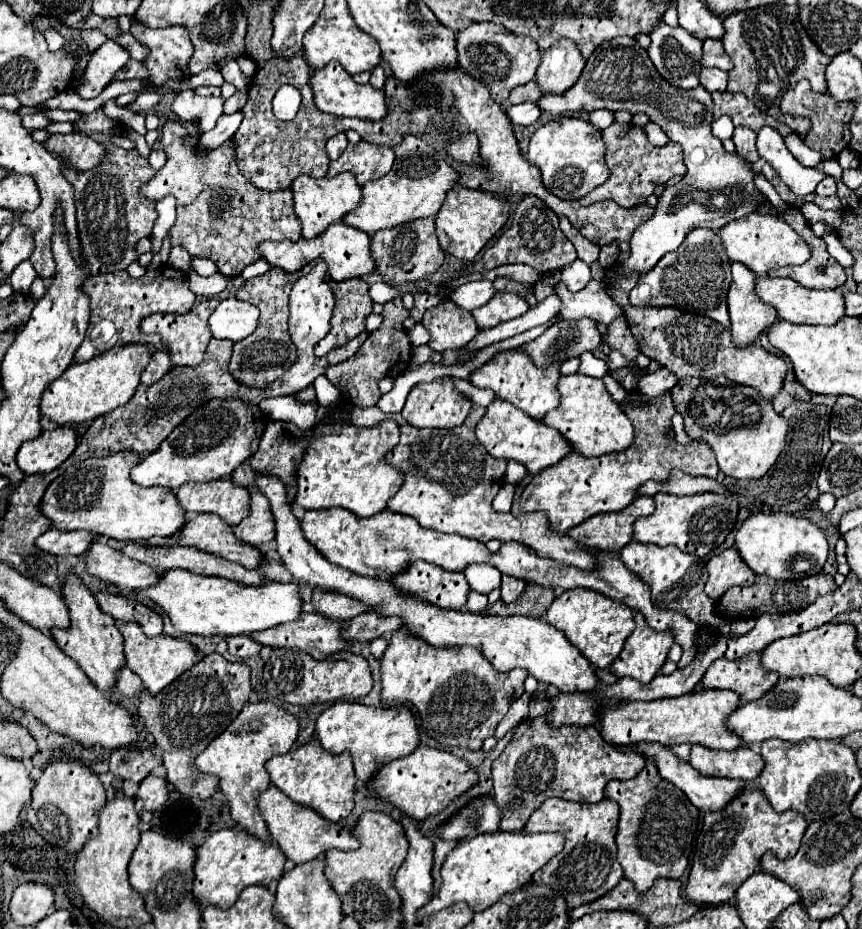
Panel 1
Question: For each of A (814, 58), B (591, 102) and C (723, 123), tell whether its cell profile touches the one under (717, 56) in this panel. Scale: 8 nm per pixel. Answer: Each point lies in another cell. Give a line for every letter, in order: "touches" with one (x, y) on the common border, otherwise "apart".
A: touches (727, 54)
B: apart
C: apart

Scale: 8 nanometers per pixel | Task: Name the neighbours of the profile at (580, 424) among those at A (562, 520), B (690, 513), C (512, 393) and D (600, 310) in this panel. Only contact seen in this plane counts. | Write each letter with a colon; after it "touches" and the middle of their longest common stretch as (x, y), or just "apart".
A: touches (615, 451)
B: apart
C: touches (560, 399)
D: apart

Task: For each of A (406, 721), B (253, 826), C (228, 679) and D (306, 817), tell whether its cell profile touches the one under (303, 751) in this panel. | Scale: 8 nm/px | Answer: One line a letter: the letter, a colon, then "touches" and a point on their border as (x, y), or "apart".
A: touches (339, 753)
B: touches (270, 758)
C: apart
D: touches (303, 804)

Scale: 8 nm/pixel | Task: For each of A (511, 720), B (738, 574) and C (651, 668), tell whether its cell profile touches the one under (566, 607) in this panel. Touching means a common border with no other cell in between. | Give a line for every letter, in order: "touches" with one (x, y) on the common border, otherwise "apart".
A: apart
B: apart
C: touches (627, 638)

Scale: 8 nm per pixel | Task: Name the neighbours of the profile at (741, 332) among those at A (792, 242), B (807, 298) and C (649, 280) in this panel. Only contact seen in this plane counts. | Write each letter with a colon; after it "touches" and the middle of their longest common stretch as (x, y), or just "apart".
A: touches (747, 267)
B: touches (765, 302)
C: touches (726, 296)

